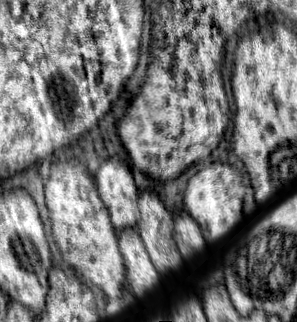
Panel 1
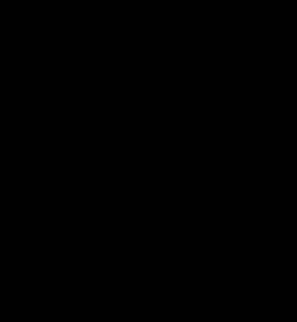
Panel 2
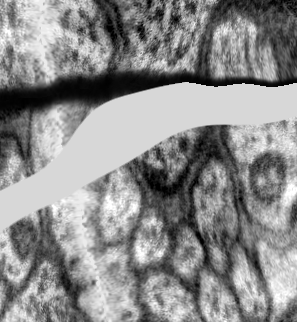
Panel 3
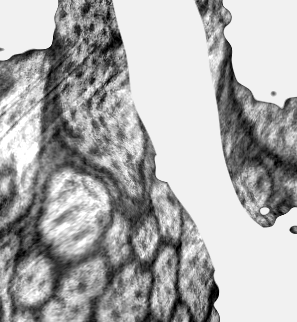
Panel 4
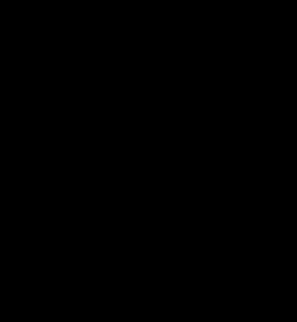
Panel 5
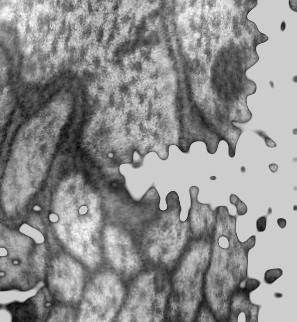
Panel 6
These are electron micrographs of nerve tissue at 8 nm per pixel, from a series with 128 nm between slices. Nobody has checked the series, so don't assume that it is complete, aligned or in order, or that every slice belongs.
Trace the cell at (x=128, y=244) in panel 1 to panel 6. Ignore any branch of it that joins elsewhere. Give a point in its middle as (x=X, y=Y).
(x=188, y=288)

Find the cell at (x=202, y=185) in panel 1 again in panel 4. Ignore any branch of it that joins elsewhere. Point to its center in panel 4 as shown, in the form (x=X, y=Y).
(x=84, y=203)

